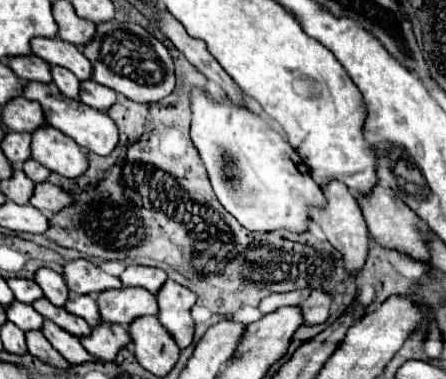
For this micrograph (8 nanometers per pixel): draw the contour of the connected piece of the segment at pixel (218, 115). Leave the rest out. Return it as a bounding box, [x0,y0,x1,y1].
[191,87,327,233]

